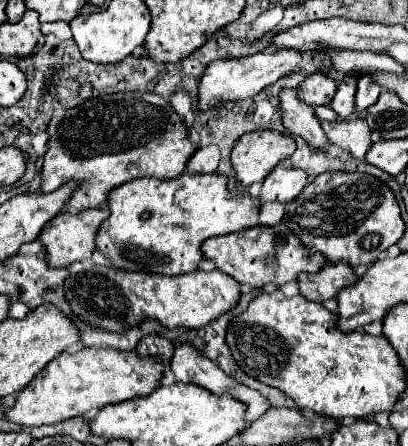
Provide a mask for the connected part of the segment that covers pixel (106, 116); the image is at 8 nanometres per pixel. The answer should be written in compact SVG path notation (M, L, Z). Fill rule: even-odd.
M114 93L102 95L76 105L74 109L66 109L60 115L54 115L48 123L48 151L42 157L40 165L40 191L52 193L64 183L76 181L78 187L66 203L68 213L78 213L92 207L102 207L110 189L132 181L136 177L158 177L158 179L174 179L182 175L186 161L196 151L196 145L186 135L186 125L182 117L172 109L168 101L164 101L156 93Z

